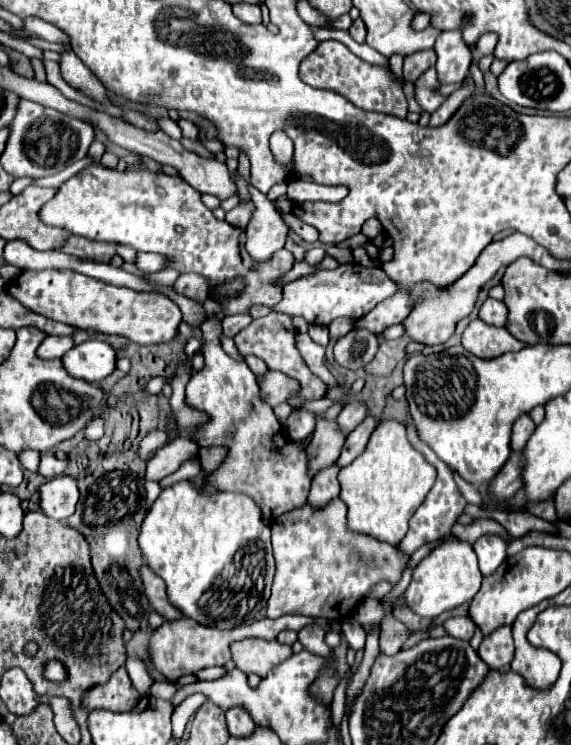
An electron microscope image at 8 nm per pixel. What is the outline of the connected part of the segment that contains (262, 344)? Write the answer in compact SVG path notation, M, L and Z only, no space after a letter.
M269 313L267 317L255 319L249 327L245 327L241 333L235 335L235 343L237 343L237 349L241 351L243 357L249 355L249 353L257 355L259 359L263 359L267 363L269 369L289 373L289 377L297 377L297 381L301 381L301 391L305 393L305 397L301 397L301 401L293 401L291 407L301 405L303 401L321 399L325 395L327 385L307 369L305 361L301 359L299 351L295 349L295 327L293 327L289 315L285 315L285 313Z

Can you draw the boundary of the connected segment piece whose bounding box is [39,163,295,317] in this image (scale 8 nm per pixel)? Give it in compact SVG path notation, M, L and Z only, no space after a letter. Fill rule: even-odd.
M99 163L89 165L57 189L55 197L39 209L39 219L45 225L67 229L69 233L91 241L111 241L135 251L165 255L167 269L203 275L209 283L209 297L221 305L225 317L249 313L257 303L277 305L283 297L283 285L279 281L295 263L295 257L287 249L273 253L271 261L253 261L245 251L245 229L233 227L227 221L217 221L201 203L199 191L191 189L181 177L149 173L145 169L119 171ZM177 225L183 227L185 233L177 233ZM235 279L243 281L239 293L215 293L215 287Z

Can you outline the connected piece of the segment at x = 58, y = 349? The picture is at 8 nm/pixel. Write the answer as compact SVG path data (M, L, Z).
M49 335L37 347L37 357L43 357L43 359L59 359L71 347L73 347L73 339L71 337L51 337Z

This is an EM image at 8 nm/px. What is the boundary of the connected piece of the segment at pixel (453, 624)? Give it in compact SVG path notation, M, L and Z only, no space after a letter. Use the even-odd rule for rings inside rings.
M449 617L443 623L443 629L447 631L447 635L457 637L457 639L471 639L473 631L475 631L475 623L471 617Z

